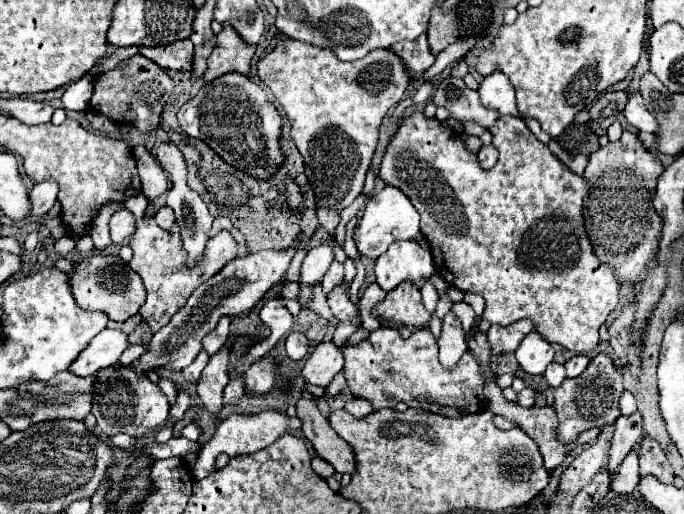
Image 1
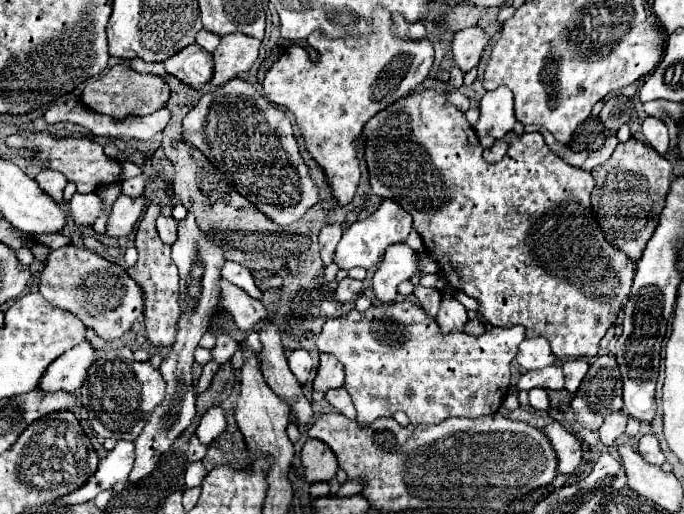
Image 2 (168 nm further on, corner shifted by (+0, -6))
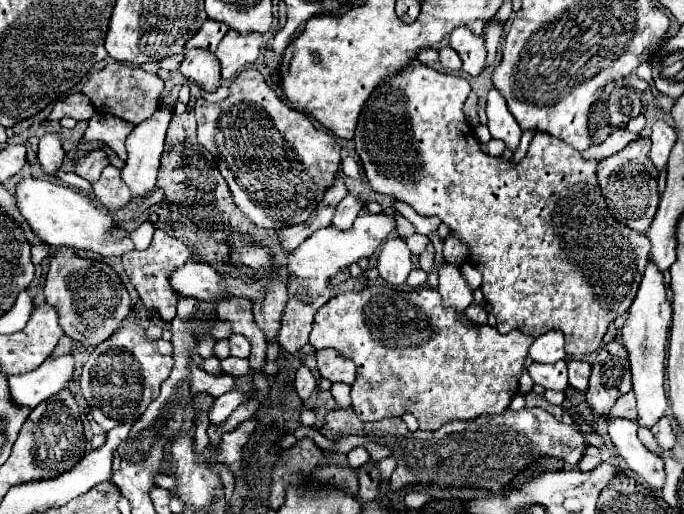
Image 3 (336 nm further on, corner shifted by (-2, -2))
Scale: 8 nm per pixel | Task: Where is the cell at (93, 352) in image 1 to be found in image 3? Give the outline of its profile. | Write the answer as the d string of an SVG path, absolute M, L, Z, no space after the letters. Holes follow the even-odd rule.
M66 354L60 358L48 358L40 368L20 374L20 376L10 376L8 386L10 386L10 400L18 408L36 408L42 400L48 400L62 388L68 388L68 382L74 376L74 356Z

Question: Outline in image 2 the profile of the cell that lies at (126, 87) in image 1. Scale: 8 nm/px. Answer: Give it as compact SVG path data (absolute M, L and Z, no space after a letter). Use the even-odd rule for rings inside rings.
M126 64L112 66L98 80L86 82L84 90L82 90L82 102L90 110L94 110L98 114L112 116L116 120L122 120L122 118L128 118L128 116L148 116L148 114L164 108L168 98L170 98L170 88L160 76L140 74Z

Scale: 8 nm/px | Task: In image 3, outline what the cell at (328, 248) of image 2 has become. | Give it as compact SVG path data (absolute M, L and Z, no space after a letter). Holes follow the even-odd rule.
M348 194L338 206L336 206L336 216L332 220L332 226L340 228L340 230L346 230L348 226L352 226L354 218L358 216L358 212L362 210L364 202L358 198L358 196L352 196Z

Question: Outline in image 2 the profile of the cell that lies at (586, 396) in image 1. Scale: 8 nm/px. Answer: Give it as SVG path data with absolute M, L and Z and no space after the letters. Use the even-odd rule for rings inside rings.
M604 354L590 364L570 406L576 420L588 430L598 430L606 414L622 410L622 378L614 356Z

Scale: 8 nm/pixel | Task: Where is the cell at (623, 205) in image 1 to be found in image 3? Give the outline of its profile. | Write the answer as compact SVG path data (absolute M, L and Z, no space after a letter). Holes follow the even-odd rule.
M640 138L636 142L630 142L624 150L620 150L620 154L604 158L604 162L598 164L598 184L602 188L610 212L622 224L626 224L636 232L648 230L658 208L658 184L656 184L658 170L652 164L648 152L650 152L650 140Z

